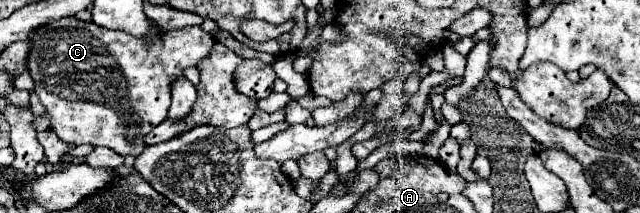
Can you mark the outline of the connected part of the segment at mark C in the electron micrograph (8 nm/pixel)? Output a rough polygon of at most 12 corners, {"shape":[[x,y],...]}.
{"shape":[[63,18],[29,74],[67,144],[139,156],[215,44]]}

